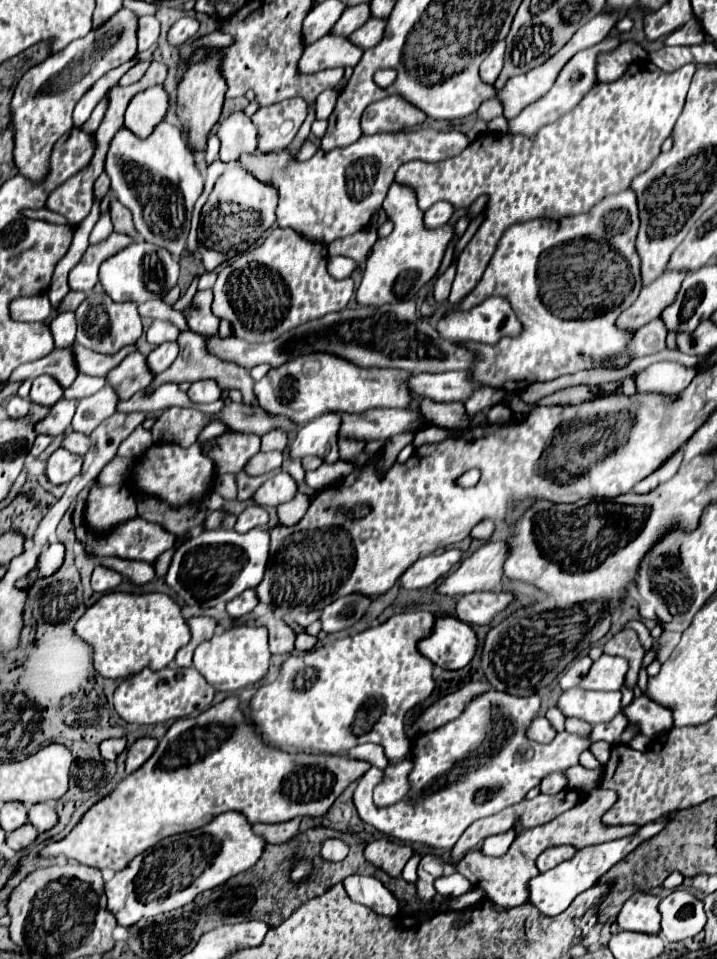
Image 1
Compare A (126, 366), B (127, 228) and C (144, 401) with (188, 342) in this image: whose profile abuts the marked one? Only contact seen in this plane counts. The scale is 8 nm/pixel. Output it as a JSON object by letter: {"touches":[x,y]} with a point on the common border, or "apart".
{"A":{"touches":[151,382]},"B":"apart","C":{"touches":[160,385]}}

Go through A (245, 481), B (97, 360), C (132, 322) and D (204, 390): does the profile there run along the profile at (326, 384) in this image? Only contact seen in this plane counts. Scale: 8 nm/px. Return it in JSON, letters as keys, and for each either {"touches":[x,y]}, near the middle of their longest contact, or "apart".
{"A":"apart","B":"apart","C":"apart","D":"apart"}

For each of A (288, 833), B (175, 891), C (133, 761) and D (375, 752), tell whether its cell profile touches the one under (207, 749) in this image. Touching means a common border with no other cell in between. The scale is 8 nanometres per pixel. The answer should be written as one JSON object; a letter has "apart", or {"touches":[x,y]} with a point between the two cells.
{"A":{"touches":[276,822]},"B":{"touches":[185,832]},"C":{"touches":[148,759]},"D":{"touches":[359,758]}}

